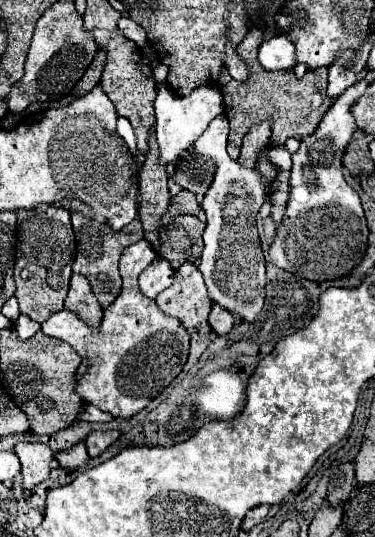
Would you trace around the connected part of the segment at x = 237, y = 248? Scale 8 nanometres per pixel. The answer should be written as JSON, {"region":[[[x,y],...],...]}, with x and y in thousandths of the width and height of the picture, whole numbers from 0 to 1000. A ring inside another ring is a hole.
{"region":[[[584,214],[520,263],[520,285],[579,304],[573,333],[536,378],[552,400],[552,423],[541,430],[547,464],[536,471],[531,505],[541,508],[557,549],[573,564],[605,572],[605,579],[637,594],[680,594],[701,572],[707,534],[707,479],[696,467],[680,404],[712,371],[712,345],[696,337],[691,318],[659,315],[605,289],[600,266],[611,248],[605,218]]]}

